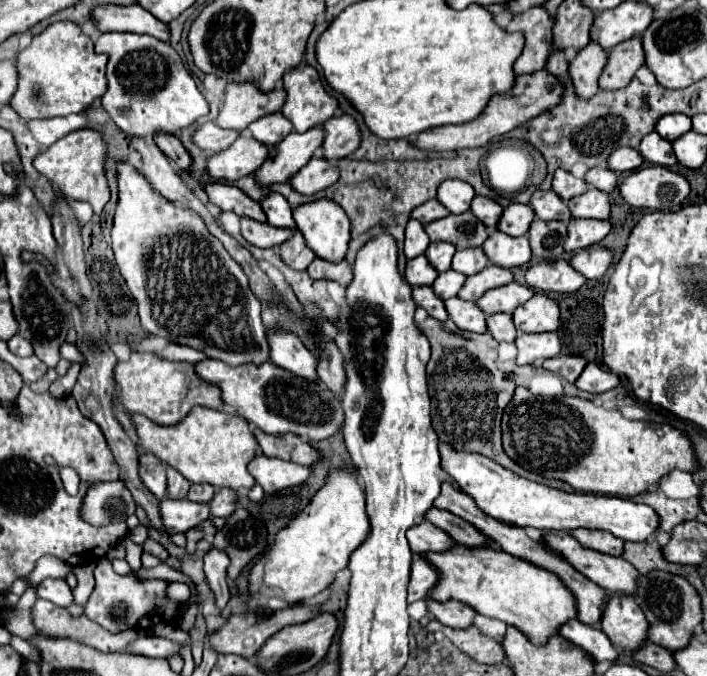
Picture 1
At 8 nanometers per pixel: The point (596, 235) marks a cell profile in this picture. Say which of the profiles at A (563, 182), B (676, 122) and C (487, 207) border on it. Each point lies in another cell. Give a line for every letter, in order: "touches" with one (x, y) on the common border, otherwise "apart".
A: apart
B: apart
C: apart

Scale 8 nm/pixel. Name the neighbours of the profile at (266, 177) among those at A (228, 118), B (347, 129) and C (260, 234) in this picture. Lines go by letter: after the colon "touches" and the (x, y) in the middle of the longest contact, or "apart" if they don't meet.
A: apart
B: touches (322, 138)
C: apart

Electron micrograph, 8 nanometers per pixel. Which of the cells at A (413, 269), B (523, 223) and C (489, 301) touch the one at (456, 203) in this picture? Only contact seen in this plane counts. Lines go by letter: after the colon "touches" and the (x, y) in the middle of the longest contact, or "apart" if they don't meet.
A: apart
B: apart
C: apart

